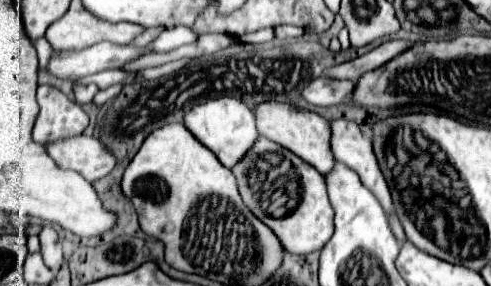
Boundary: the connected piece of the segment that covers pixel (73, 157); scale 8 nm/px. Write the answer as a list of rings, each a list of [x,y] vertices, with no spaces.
[[[68,137],[48,147],[48,155],[60,169],[74,169],[90,183],[106,177],[116,167],[116,157],[110,149],[102,147],[96,137]]]

